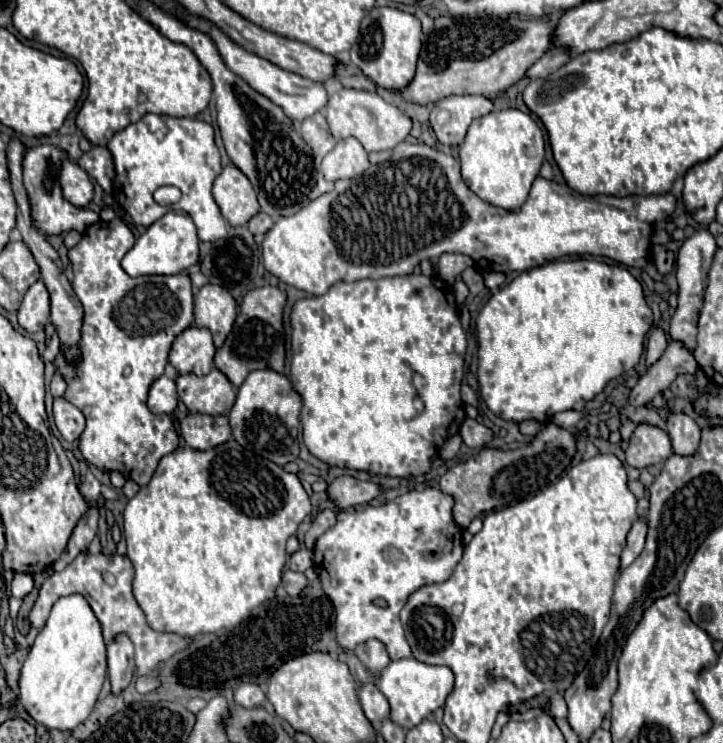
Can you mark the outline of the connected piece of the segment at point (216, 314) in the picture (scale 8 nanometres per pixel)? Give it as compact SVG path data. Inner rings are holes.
M206 284L194 298L194 318L198 326L212 332L214 346L220 348L234 326L236 302L222 286Z

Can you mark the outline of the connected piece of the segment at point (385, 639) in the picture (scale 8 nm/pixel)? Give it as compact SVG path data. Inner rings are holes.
M426 488L422 492L416 492L416 490L410 490L382 506L366 506L366 508L360 508L360 510L354 510L354 512L340 512L338 514L338 522L332 530L326 530L318 542L316 542L316 548L314 548L314 566L320 566L318 568L318 576L320 576L320 582L322 582L322 590L326 592L326 596L332 600L334 608L336 608L336 638L338 638L338 644L346 650L354 650L356 644L360 642L366 642L370 638L376 638L380 640L384 646L386 646L386 652L392 660L400 660L400 658L410 658L412 652L410 652L410 646L404 638L404 628L402 628L402 622L400 622L400 610L404 606L404 602L408 600L408 596L418 590L420 586L424 584L434 584L434 582L444 582L450 578L452 574L452 566L456 566L456 562L462 558L462 534L460 534L460 528L454 524L452 520L452 506L454 506L454 500L444 494L442 490L438 488Z

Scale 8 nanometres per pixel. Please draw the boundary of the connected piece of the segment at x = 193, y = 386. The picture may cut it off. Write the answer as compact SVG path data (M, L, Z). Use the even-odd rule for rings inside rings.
M218 368L210 370L206 376L180 374L176 378L176 386L186 408L202 414L222 414L236 398L234 386Z

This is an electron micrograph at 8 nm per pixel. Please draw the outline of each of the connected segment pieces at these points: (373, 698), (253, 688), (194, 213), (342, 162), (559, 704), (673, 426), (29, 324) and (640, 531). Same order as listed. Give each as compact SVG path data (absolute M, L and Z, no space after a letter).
M364 684L358 690L358 698L362 704L362 710L366 714L366 718L378 726L382 720L390 718L390 710L388 710L388 700L384 698L384 694L380 694L380 690L374 684Z
M244 682L238 686L238 690L234 692L234 702L244 706L244 708L252 708L252 706L260 706L266 700L266 694L260 690L260 686Z
M146 114L140 122L134 122L120 134L114 134L108 142L108 150L112 152L116 166L114 198L130 214L134 224L148 228L166 214L166 206L156 204L152 194L156 188L172 184L182 190L178 208L190 214L200 240L214 242L228 234L228 224L212 198L212 182L220 174L222 166L214 144L214 128L210 124L192 118Z
M356 138L340 140L322 160L322 172L332 182L340 178L356 178L368 170L368 166L368 154Z
M552 696L550 698L550 712L552 712L552 716L556 716L556 718L566 718L566 714L568 714L568 710L566 710L566 706L564 706L564 698L562 696Z
M672 414L668 418L666 426L668 426L674 454L694 456L698 452L698 446L702 440L702 430L688 414Z
M38 280L28 288L22 300L18 322L26 332L32 334L32 332L42 330L48 324L48 320L50 320L50 294L44 282Z
M638 520L638 522L634 522L634 526L628 534L628 544L620 558L620 570L628 568L640 556L640 552L644 550L644 540L646 540L646 522Z

